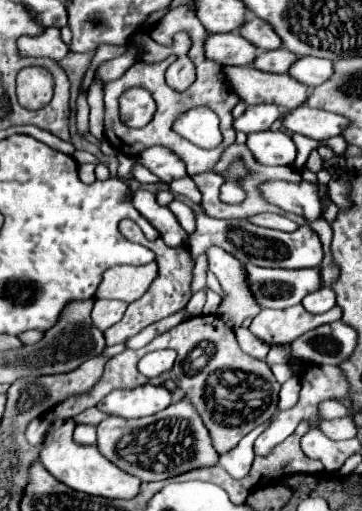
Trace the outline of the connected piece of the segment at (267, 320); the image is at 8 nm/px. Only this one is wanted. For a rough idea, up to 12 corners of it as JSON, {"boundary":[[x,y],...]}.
{"boundary":[[293,305],[263,309],[249,331],[267,345],[341,319],[341,307],[311,315]]}

